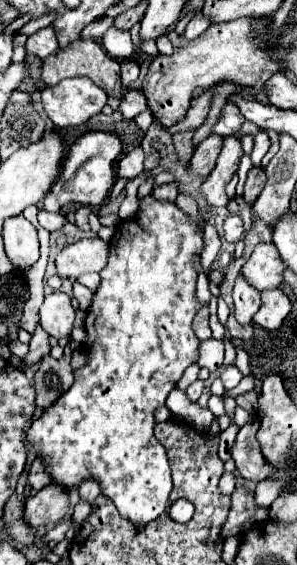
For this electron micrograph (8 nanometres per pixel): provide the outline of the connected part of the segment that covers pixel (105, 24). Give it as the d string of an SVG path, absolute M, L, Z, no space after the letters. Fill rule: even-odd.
M103 16L95 22L91 22L89 26L83 28L83 38L91 38L91 40L99 42L103 38L103 34L111 28L111 24L113 24L113 18L109 18L109 16Z

